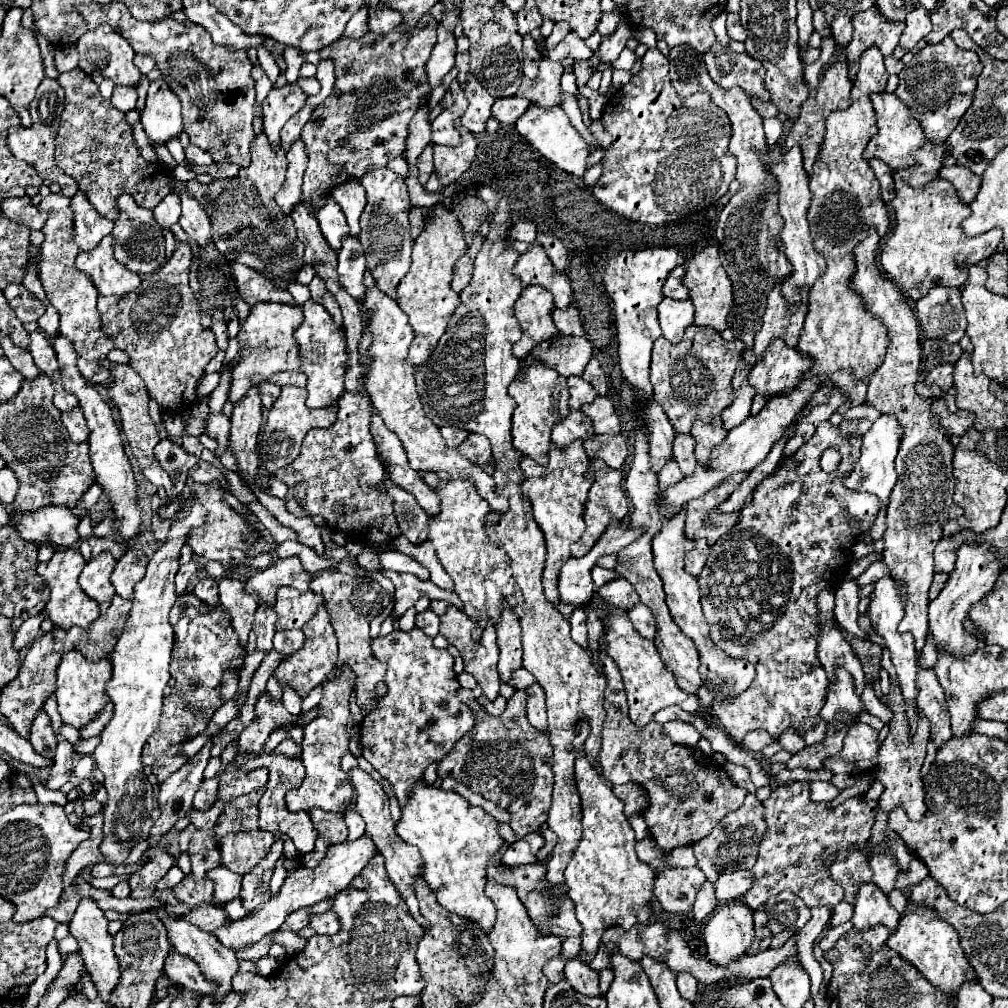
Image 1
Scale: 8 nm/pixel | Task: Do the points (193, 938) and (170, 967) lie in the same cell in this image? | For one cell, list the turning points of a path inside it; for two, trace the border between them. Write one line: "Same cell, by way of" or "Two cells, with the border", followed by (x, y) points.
Two cells, with the border (172, 950), (195, 960), (206, 980), (214, 981), (214, 984), (217, 984), (217, 991), (211, 995)

